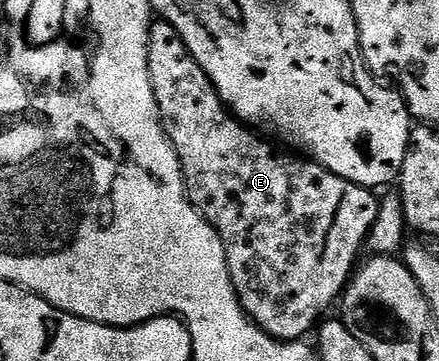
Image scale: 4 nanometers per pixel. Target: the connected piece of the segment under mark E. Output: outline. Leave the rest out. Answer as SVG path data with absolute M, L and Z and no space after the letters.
M157 19L148 31L148 69L150 70L150 82L154 90L154 98L158 102L160 120L164 124L164 132L168 136L169 142L174 146L176 156L180 160L180 169L184 175L184 186L188 190L188 197L195 206L198 215L211 228L215 228L222 238L222 246L226 250L226 258L228 259L230 278L242 310L267 336L272 336L276 340L285 342L303 341L305 339L304 335L308 331L311 333L325 319L326 313L324 311L332 303L333 307L341 299L344 289L347 288L349 280L352 279L354 269L358 264L356 255L359 254L360 248L362 252L362 249L365 247L374 222L378 218L380 200L377 193L373 189L363 188L357 184L351 184L348 180L338 178L330 170L326 170L311 159L301 158L299 155L289 154L279 147L276 147L276 149L271 148L268 144L263 144L256 137L259 135L251 127L245 126L224 107L224 104L220 101L220 95L214 90L214 86L206 74L206 70L202 70L202 66L198 66L198 62L190 54L190 50L186 46L186 42L182 42L178 30L174 30L174 26L170 26L165 20Z

